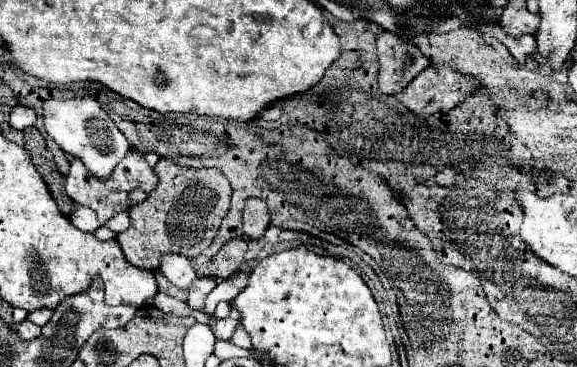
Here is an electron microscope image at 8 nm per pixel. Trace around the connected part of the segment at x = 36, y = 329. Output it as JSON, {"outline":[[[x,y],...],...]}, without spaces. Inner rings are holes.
{"outline":[[[25,319],[25,321],[17,327],[17,335],[19,335],[21,339],[35,339],[35,337],[41,335],[41,327],[35,325],[35,323],[31,323],[29,319]]]}

